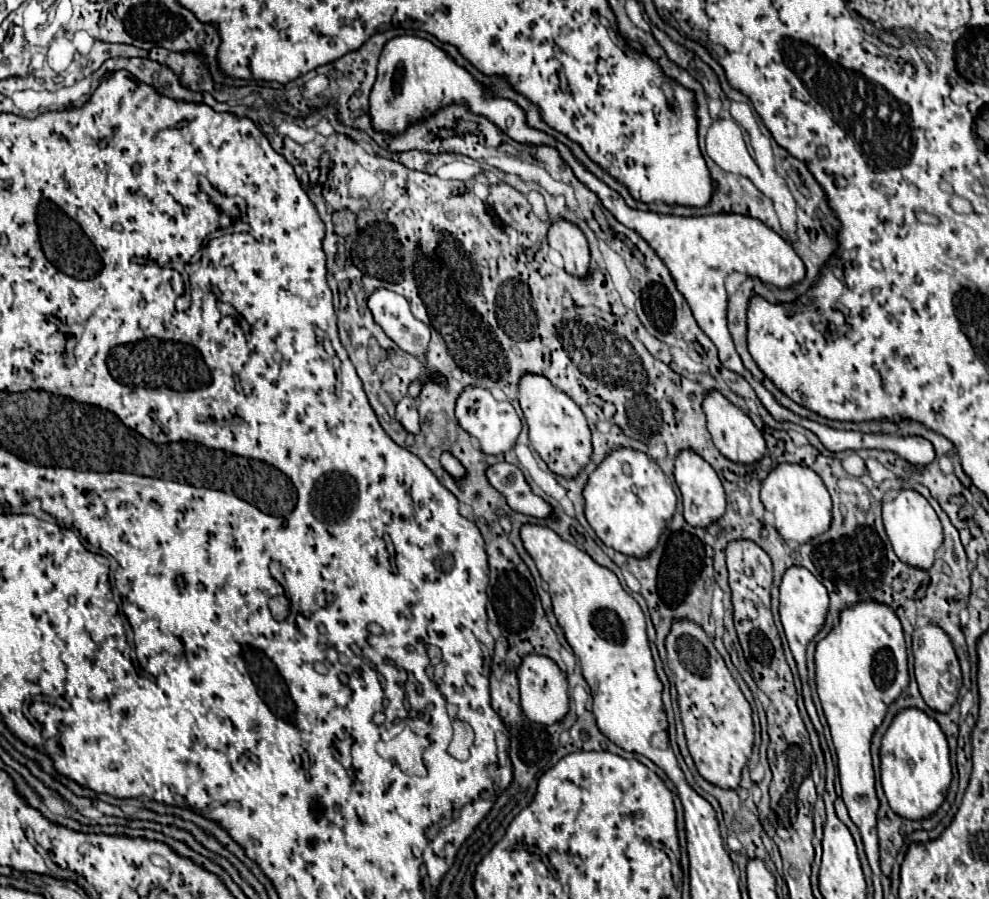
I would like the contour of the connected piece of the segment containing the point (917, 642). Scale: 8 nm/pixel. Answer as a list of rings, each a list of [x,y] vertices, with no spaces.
[[[927,625],[927,627],[921,627],[921,629],[915,629],[913,633],[913,657],[915,657],[915,679],[919,683],[919,691],[925,699],[925,703],[935,709],[935,711],[949,711],[951,705],[957,701],[957,693],[947,693],[939,679],[943,673],[947,673],[947,665],[949,665],[949,673],[961,681],[961,669],[959,669],[959,661],[957,661],[957,655],[955,655],[955,649],[951,645],[951,639],[947,637],[947,633],[937,627],[937,625]]]

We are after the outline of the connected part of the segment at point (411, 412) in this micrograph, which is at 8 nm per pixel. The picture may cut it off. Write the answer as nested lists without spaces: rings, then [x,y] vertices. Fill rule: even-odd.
[[[403,397],[395,407],[395,417],[409,435],[419,435],[419,413],[413,397]]]

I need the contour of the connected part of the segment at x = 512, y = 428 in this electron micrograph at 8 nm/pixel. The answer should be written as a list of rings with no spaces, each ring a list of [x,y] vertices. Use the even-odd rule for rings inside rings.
[[[467,385],[461,391],[455,403],[455,417],[469,435],[479,439],[483,453],[489,455],[499,455],[509,451],[521,433],[521,419],[517,417],[513,405],[509,401],[497,401],[489,389],[477,385]]]

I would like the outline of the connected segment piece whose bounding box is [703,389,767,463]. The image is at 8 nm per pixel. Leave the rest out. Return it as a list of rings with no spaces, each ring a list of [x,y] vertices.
[[[717,389],[707,391],[707,395],[703,399],[703,411],[707,415],[707,429],[713,437],[713,443],[727,459],[737,461],[737,463],[753,463],[763,457],[767,445],[765,445],[761,431],[753,425],[753,421],[749,419],[747,413],[743,413],[739,407],[735,407]]]

